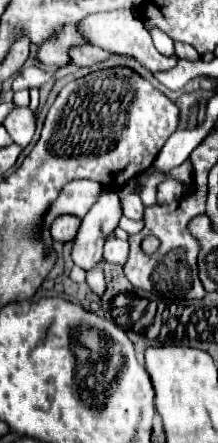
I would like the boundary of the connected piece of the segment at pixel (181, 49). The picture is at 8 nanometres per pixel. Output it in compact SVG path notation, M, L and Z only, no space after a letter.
M176 42L174 48L176 48L176 54L178 54L180 58L188 58L188 60L198 60L198 58L200 58L200 54L198 54L190 44L180 44L180 42Z

